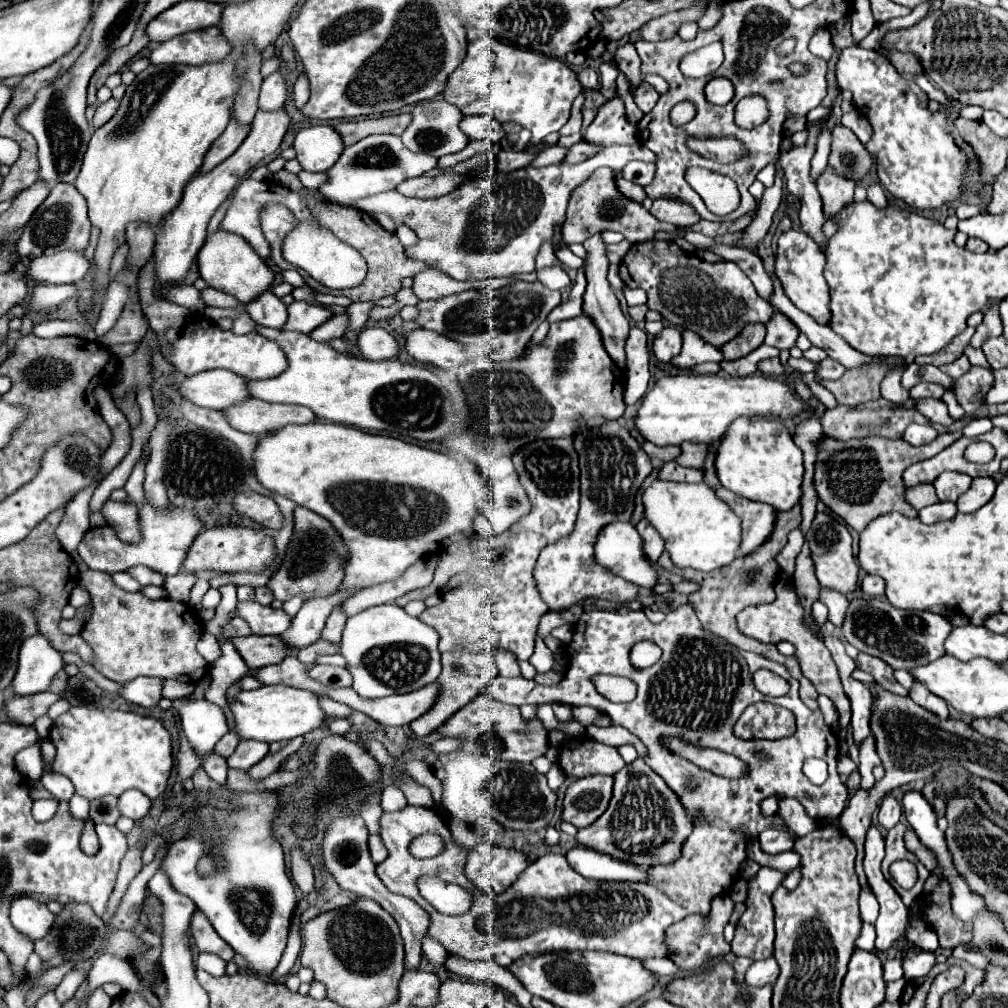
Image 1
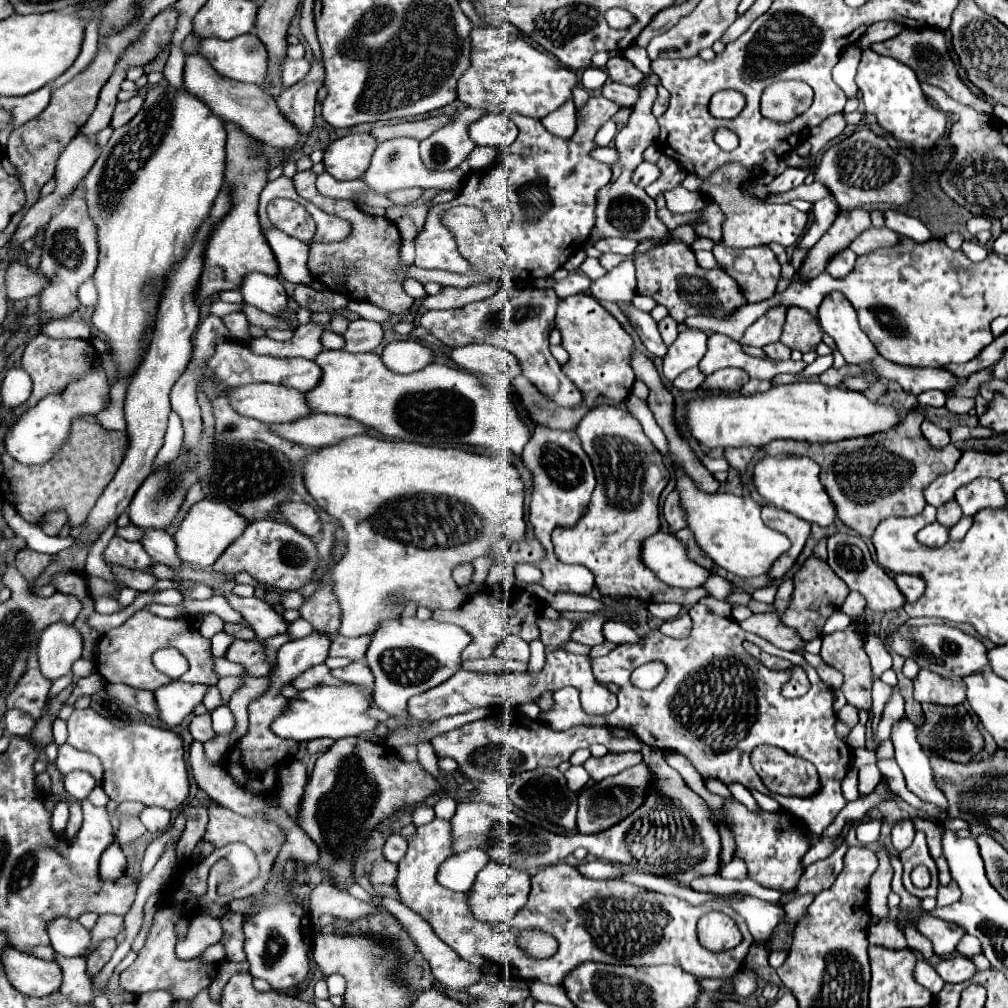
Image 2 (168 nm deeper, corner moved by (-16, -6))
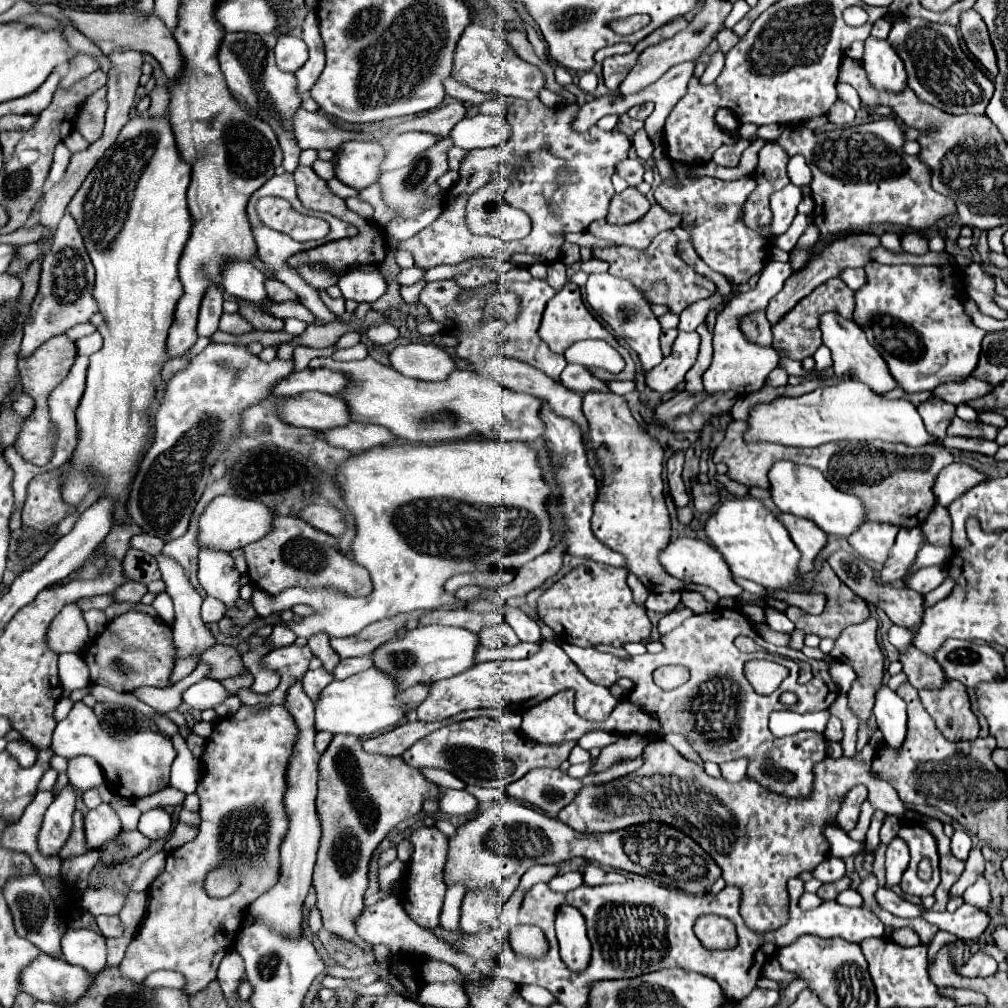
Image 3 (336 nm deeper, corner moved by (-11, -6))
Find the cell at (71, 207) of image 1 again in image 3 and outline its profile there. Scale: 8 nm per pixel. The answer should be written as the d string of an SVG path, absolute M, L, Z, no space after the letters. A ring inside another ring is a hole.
M65 212L65 216L61 218L61 222L57 226L55 236L53 236L53 244L43 258L39 292L37 292L37 296L31 304L31 312L23 324L23 342L21 342L19 356L33 354L43 342L47 342L47 338L59 336L67 328L71 328L79 322L87 322L91 318L91 314L97 312L95 300L91 296L93 280L95 280L93 264L83 246L83 238L79 234L75 218L69 212Z

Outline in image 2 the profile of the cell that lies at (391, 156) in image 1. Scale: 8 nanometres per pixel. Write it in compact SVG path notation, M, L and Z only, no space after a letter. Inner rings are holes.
M396 138L396 140L386 140L380 142L370 168L366 170L366 174L362 176L362 180L376 190L378 194L386 194L390 190L402 190L402 188L412 188L412 186L420 186L420 188L436 188L440 192L446 190L458 190L460 182L462 182L464 172L454 168L450 172L438 172L438 170L428 170L422 160L420 160L419 142L416 138Z

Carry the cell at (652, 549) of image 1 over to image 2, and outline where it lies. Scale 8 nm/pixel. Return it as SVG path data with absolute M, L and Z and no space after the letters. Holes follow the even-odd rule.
M678 490L670 492L668 498L666 498L666 504L664 504L664 518L666 522L670 524L670 532L678 532L680 528L684 528L688 522L686 522L686 514L684 514L684 508L680 504L680 494Z

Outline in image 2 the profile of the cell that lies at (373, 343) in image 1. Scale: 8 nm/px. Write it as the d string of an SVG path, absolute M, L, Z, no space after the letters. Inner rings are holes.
M418 340L390 342L382 352L384 364L396 374L412 374L434 362L434 352Z

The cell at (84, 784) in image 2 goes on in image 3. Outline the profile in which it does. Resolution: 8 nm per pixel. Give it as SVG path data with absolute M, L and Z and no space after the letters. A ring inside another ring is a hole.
M87 756L71 758L69 766L67 766L67 776L69 776L69 784L77 792L85 792L85 790L95 788L105 782L103 770L99 770L99 764Z

